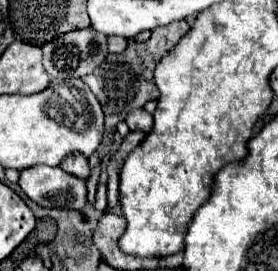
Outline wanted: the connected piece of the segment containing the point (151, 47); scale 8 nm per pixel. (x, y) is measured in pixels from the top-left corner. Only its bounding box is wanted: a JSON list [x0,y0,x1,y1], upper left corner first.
[81,20,189,184]

